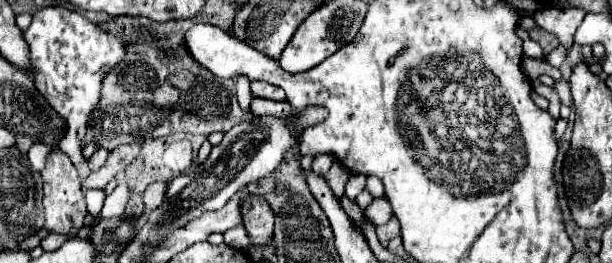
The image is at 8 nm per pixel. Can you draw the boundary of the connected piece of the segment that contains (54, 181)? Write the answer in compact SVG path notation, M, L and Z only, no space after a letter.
M53 149L47 155L47 163L45 169L41 171L41 179L43 179L43 207L45 207L45 229L49 229L51 233L71 233L73 227L81 227L83 219L87 215L87 207L85 207L85 199L81 193L81 183L79 183L79 175L75 165L71 163L71 159L61 153L59 149Z

